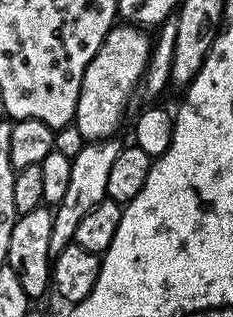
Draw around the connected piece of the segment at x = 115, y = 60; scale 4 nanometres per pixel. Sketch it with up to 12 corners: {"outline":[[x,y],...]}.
{"outline":[[115,24],[84,71],[73,128],[106,139],[150,60],[145,28]]}

